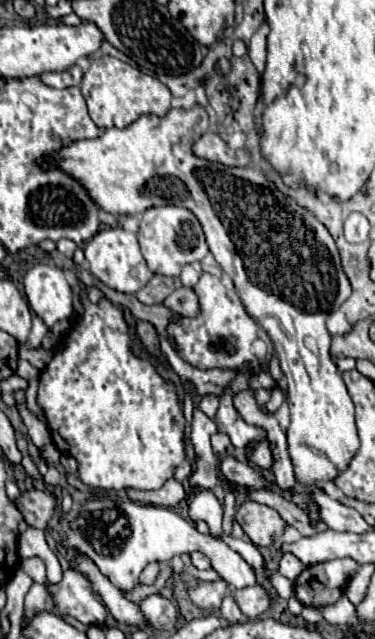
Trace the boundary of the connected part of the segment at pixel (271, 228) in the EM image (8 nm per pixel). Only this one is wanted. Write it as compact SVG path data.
M171 107L165 117L141 115L135 123L123 129L105 129L101 137L73 141L61 147L55 157L59 169L73 177L105 213L133 215L167 203L183 205L195 213L195 217L201 221L215 261L233 279L245 309L267 331L279 355L287 381L287 403L291 411L291 425L287 429L289 455L299 485L307 487L317 479L331 481L339 475L339 471L347 469L359 447L353 401L335 361L329 357L331 335L325 327L327 311L337 309L351 295L351 285L341 269L339 251L329 231L309 211L277 191L277 187L265 179L259 167L227 167L193 155L191 145L207 131L207 127L209 115L205 107Z

